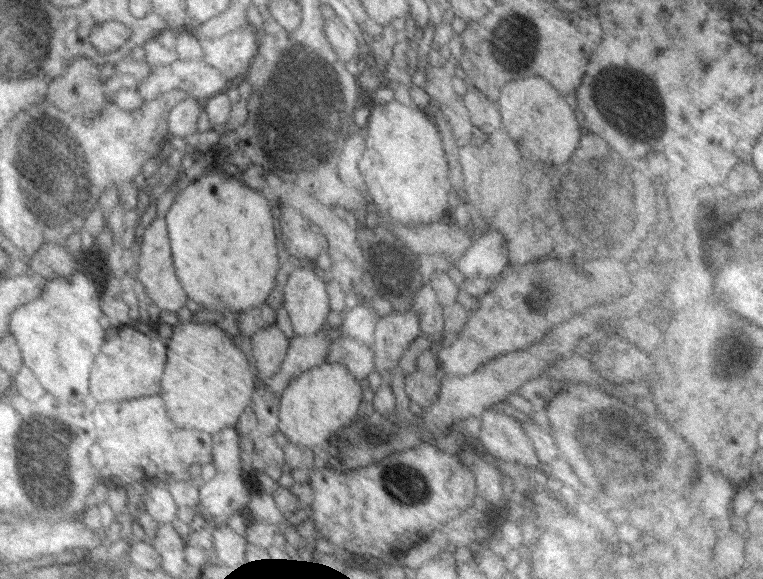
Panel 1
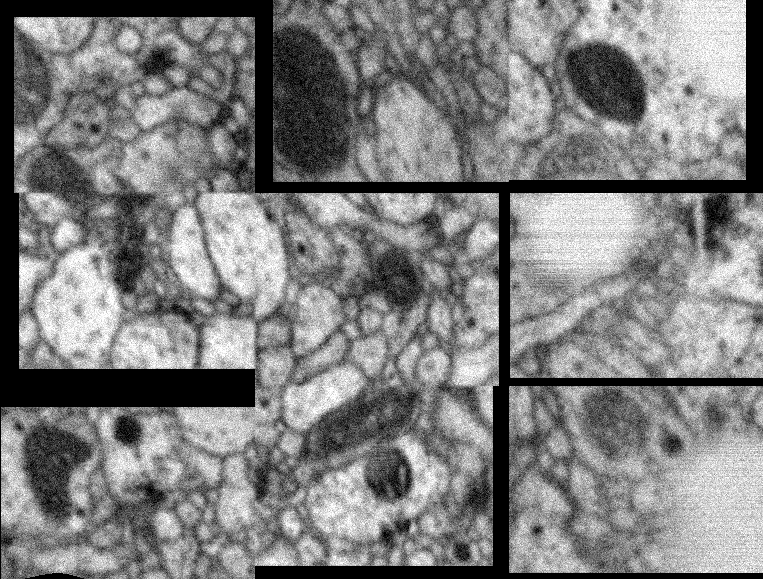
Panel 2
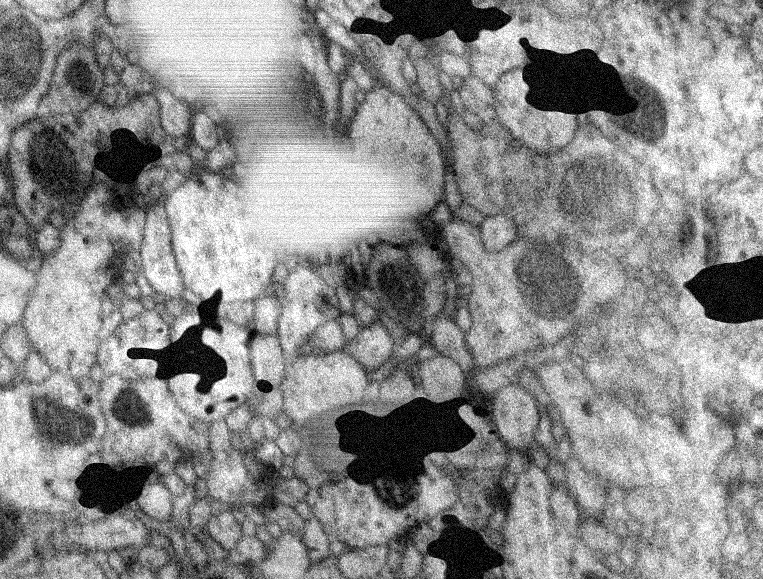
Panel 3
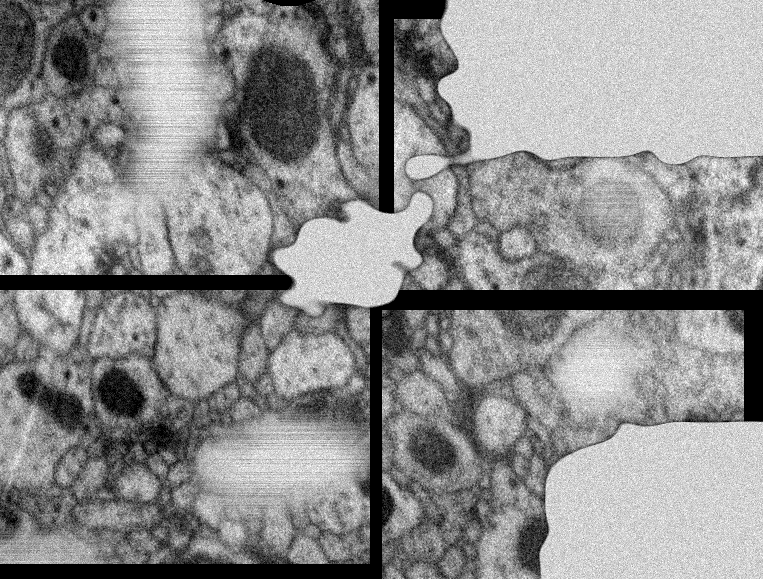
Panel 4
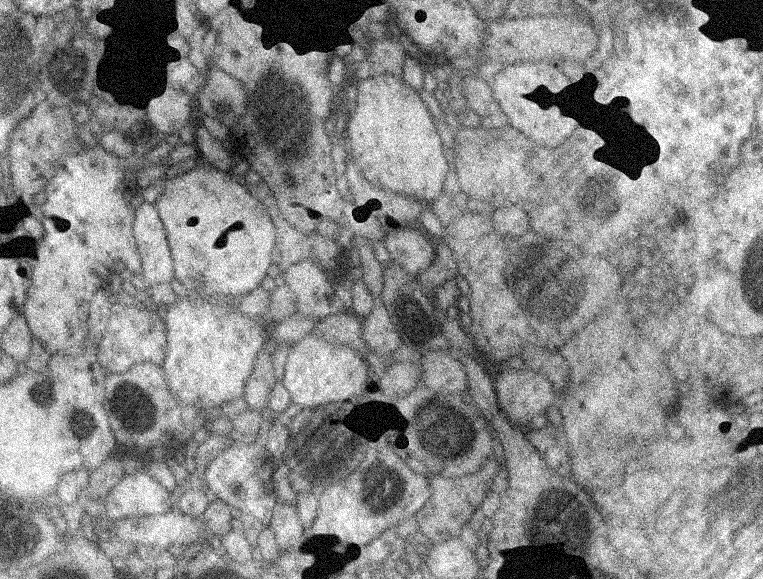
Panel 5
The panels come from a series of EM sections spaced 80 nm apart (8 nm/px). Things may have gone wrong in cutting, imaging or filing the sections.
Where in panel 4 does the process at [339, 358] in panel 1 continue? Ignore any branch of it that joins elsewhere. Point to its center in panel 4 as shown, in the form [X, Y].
[365, 324]

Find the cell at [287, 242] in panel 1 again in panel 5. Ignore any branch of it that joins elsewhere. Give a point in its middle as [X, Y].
[283, 64]

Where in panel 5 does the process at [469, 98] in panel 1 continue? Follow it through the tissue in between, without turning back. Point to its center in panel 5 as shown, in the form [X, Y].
[477, 94]

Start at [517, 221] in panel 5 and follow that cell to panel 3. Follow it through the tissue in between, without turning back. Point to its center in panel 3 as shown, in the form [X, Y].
[497, 232]

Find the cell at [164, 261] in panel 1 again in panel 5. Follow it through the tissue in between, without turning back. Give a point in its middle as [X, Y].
[156, 268]

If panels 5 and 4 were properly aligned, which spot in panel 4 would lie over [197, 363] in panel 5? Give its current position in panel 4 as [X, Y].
[185, 348]

